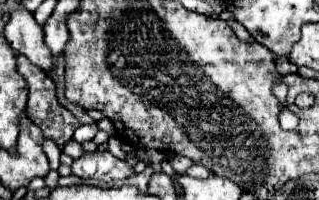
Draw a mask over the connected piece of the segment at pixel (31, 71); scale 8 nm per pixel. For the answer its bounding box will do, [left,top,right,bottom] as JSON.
[17,57,81,149]

